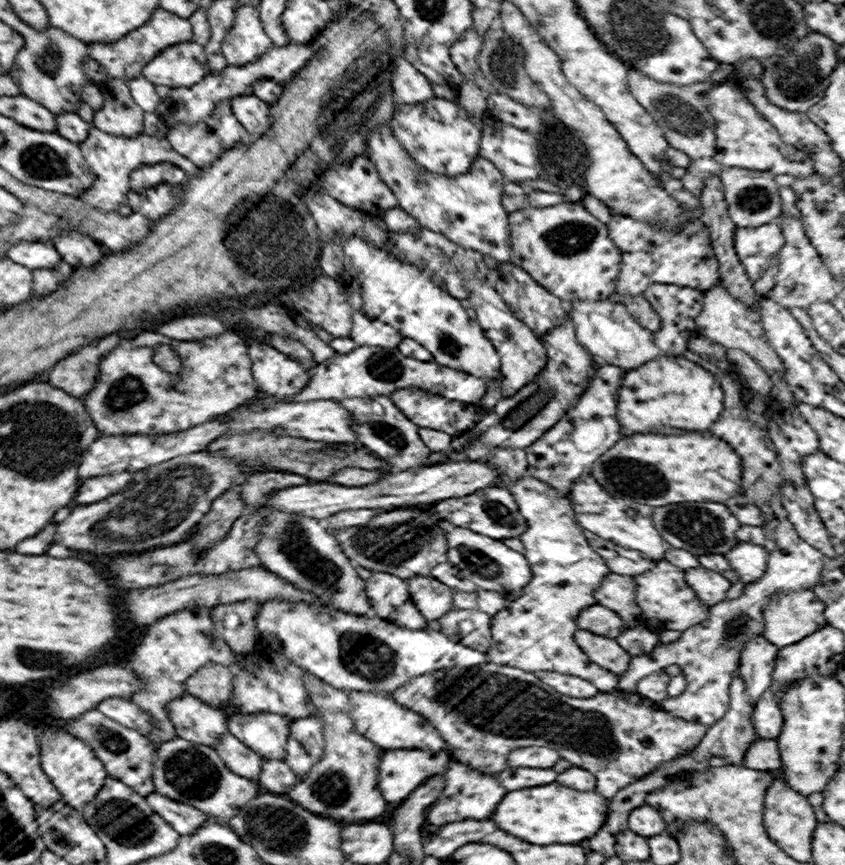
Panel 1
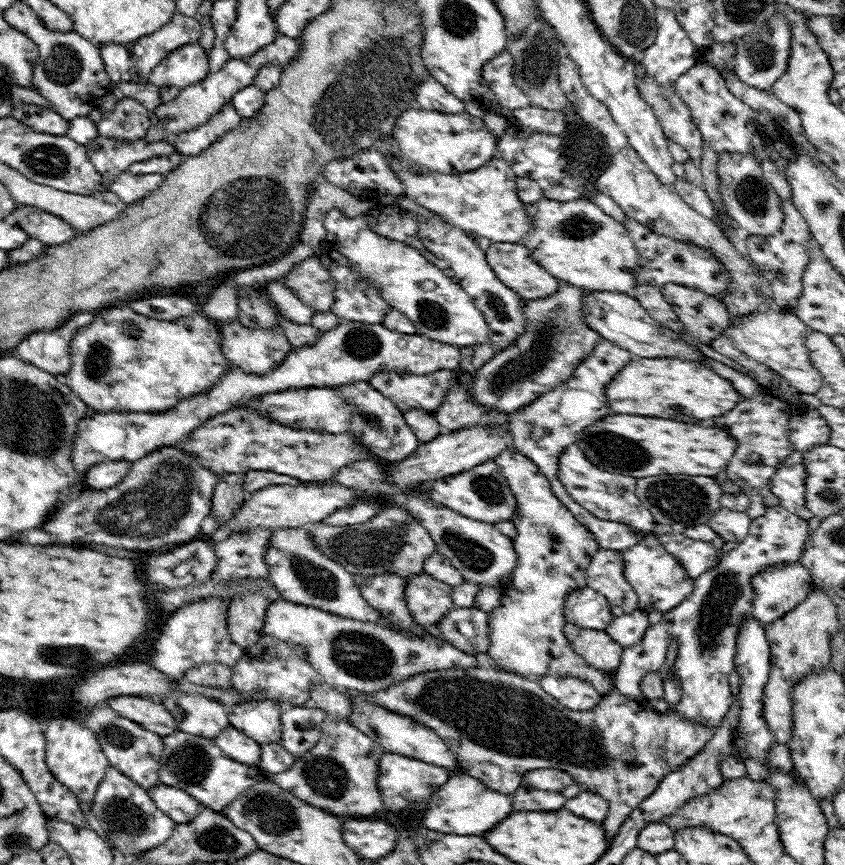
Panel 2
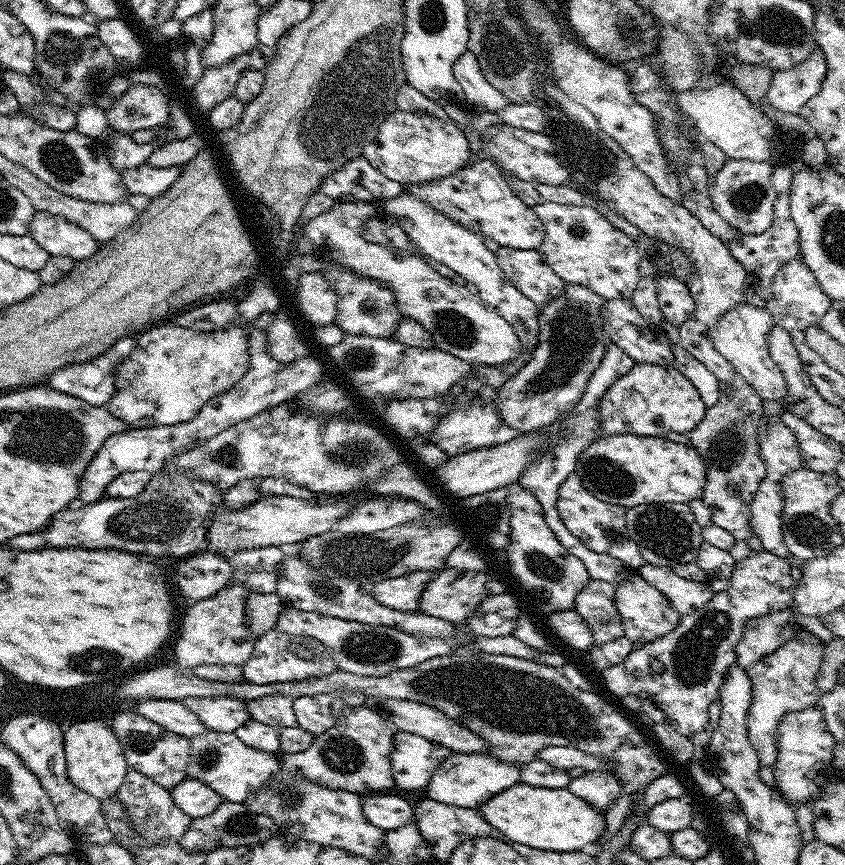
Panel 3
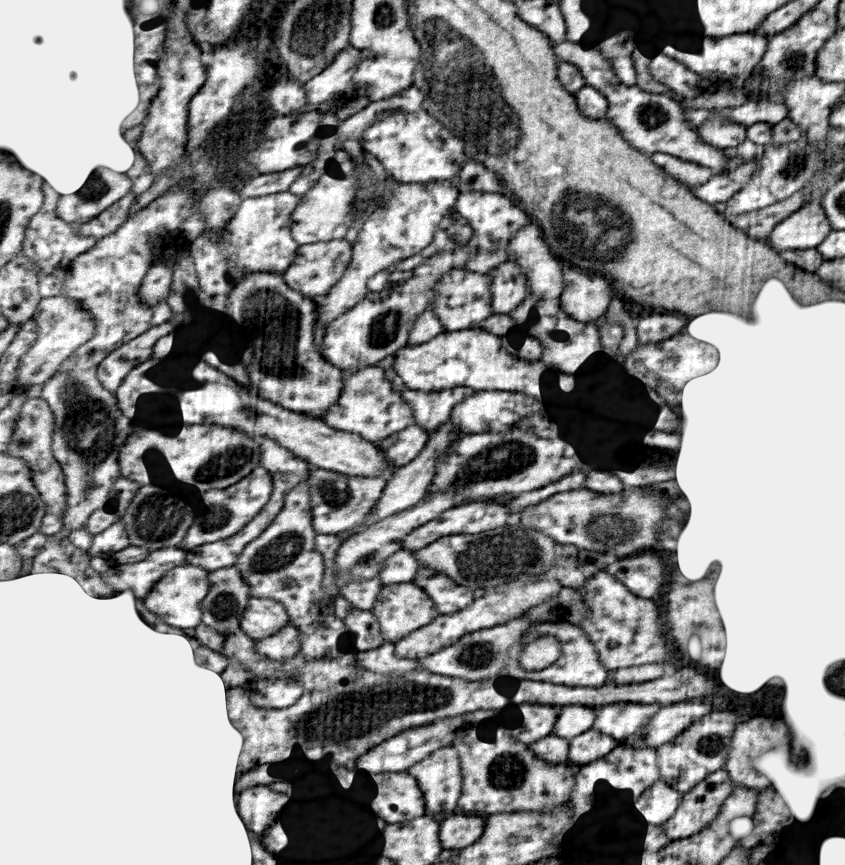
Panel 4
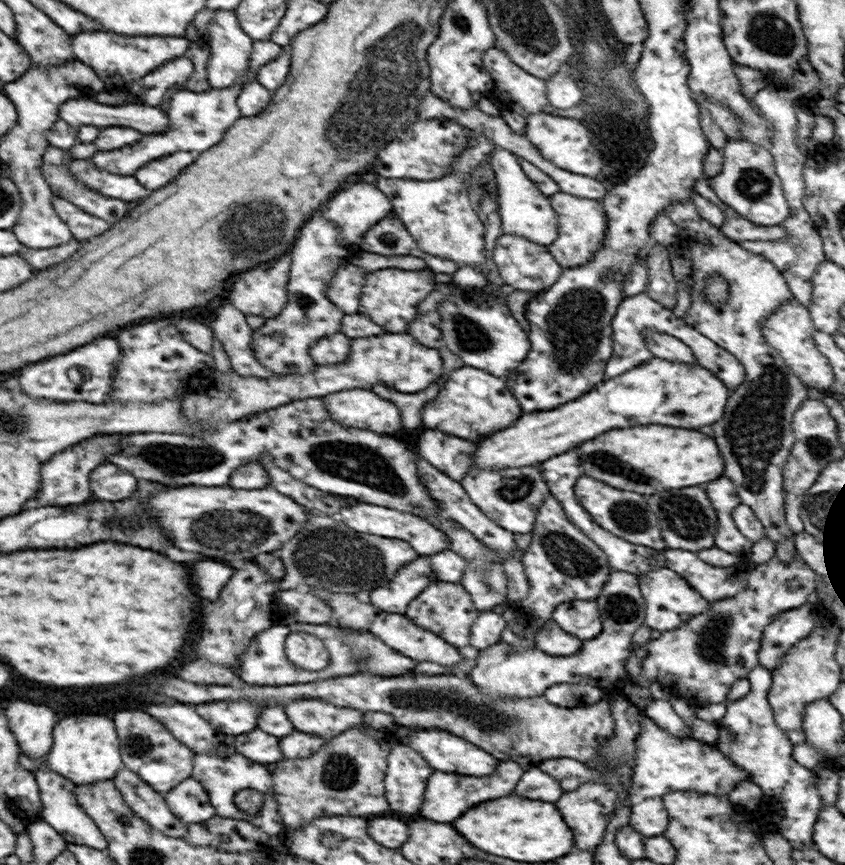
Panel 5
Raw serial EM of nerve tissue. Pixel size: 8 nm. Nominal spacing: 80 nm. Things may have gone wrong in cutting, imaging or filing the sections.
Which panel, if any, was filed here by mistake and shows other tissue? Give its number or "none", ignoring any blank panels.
none

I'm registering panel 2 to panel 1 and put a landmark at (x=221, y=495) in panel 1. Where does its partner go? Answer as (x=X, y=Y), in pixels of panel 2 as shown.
(x=218, y=492)

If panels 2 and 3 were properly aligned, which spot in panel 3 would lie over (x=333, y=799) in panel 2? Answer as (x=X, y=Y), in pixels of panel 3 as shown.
(x=347, y=774)

